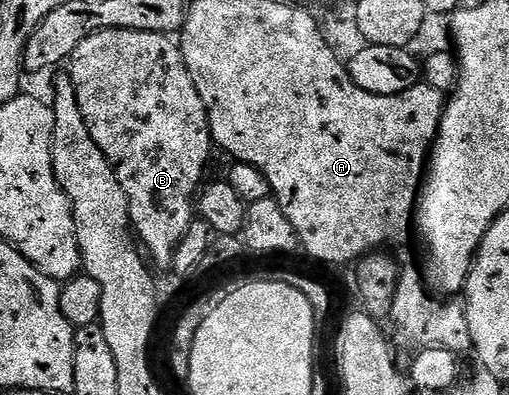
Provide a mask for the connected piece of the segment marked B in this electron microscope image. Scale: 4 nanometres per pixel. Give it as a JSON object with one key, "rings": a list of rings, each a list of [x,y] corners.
{"rings":[[[100,30],[75,48],[67,73],[75,84],[79,112],[87,120],[91,140],[99,144],[99,152],[107,156],[123,192],[127,192],[130,227],[147,254],[149,249],[148,257],[168,267],[179,240],[195,221],[195,195],[202,185],[209,153],[215,150],[207,108],[199,100],[199,92],[195,92],[180,45],[170,35],[159,32]]]}

